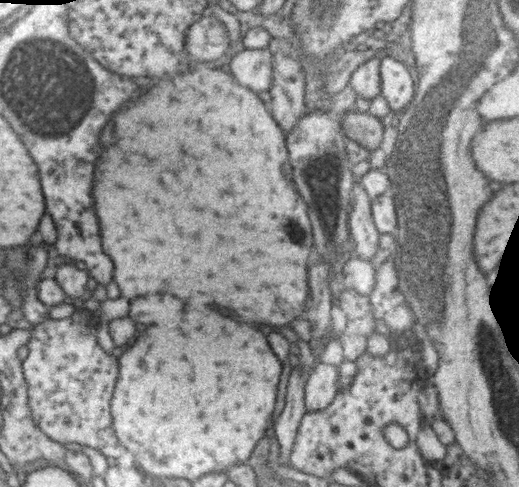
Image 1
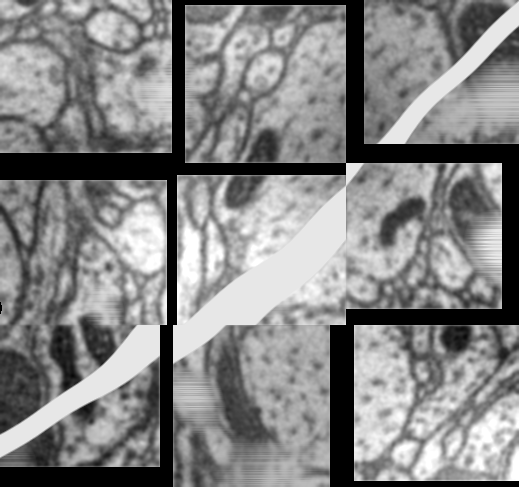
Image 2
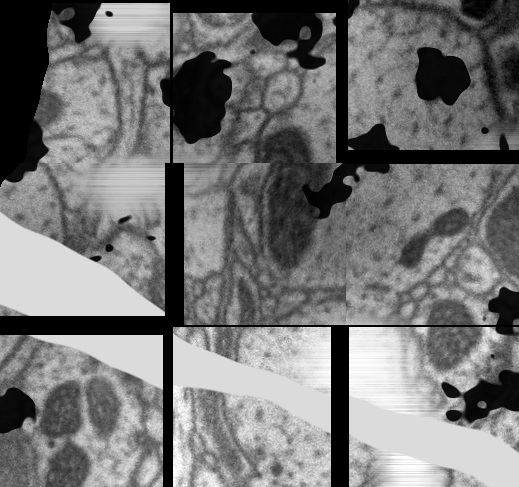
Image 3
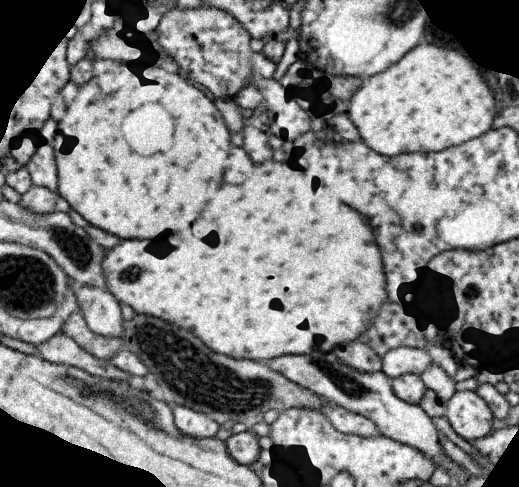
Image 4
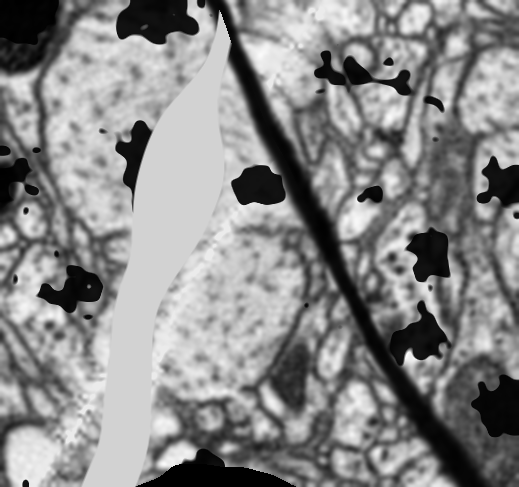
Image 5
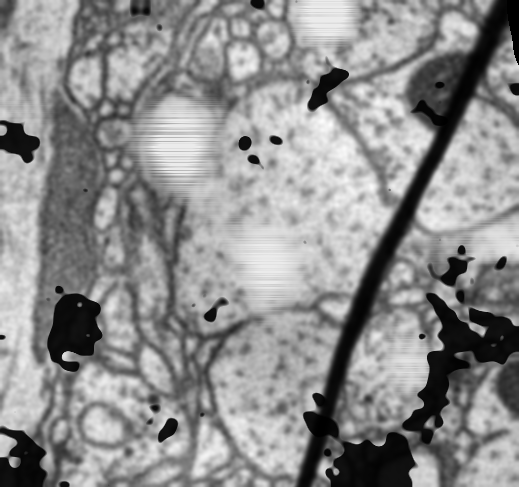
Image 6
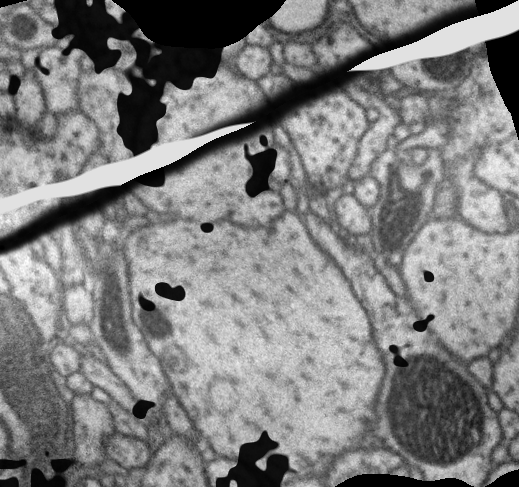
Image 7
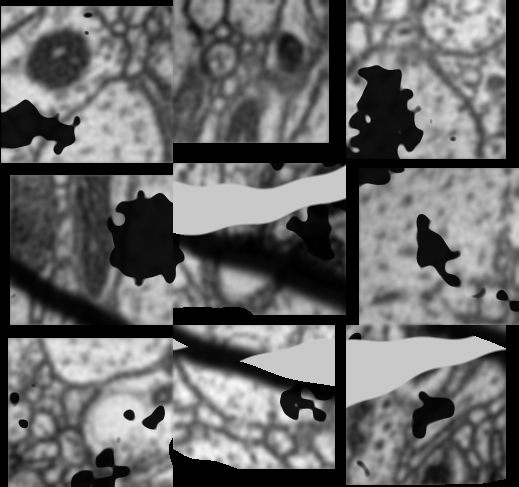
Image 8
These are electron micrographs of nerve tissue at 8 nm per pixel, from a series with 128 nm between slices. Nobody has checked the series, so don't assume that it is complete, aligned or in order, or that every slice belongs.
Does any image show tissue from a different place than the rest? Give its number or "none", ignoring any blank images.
none

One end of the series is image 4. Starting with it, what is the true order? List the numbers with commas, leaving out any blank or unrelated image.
4, 8, 6, 1, 7, 5, 2, 3

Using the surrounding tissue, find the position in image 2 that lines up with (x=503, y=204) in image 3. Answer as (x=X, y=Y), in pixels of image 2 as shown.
(x=467, y=169)

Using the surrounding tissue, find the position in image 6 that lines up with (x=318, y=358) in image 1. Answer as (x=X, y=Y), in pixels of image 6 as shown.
(x=174, y=352)

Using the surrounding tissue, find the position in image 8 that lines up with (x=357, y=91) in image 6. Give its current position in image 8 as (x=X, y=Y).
(x=481, y=53)

